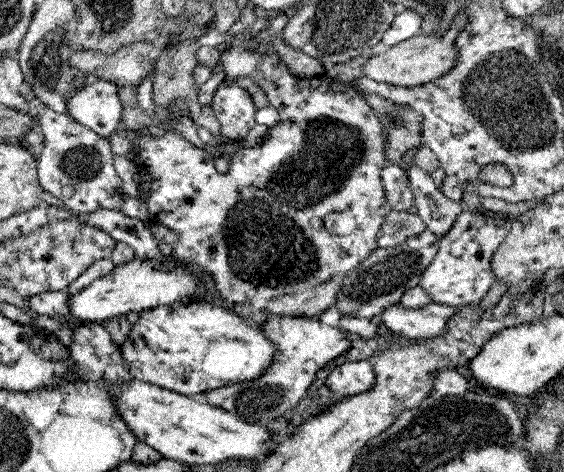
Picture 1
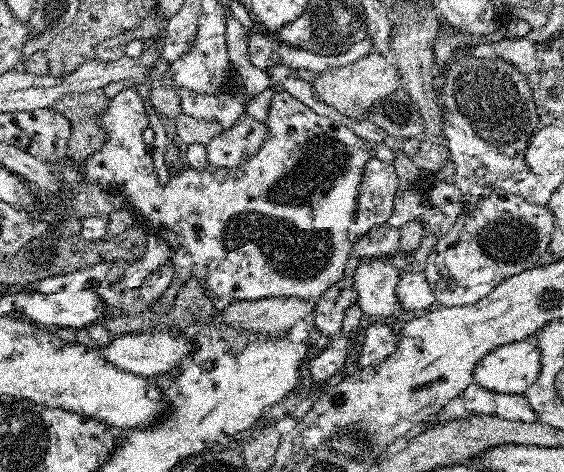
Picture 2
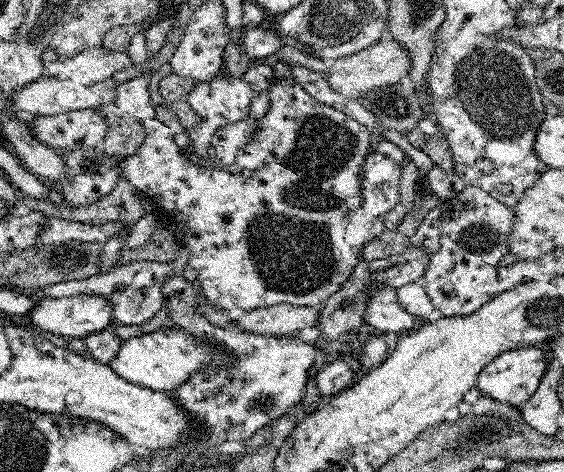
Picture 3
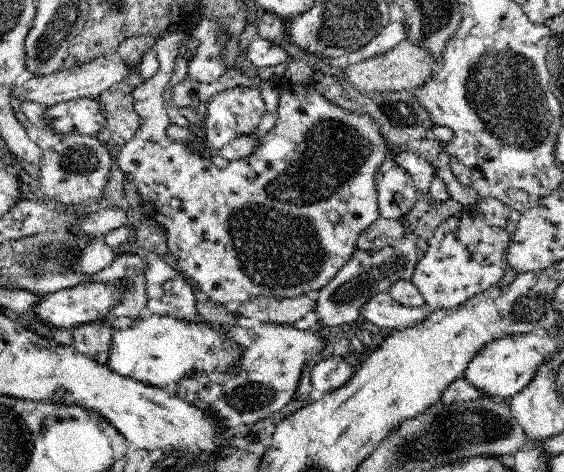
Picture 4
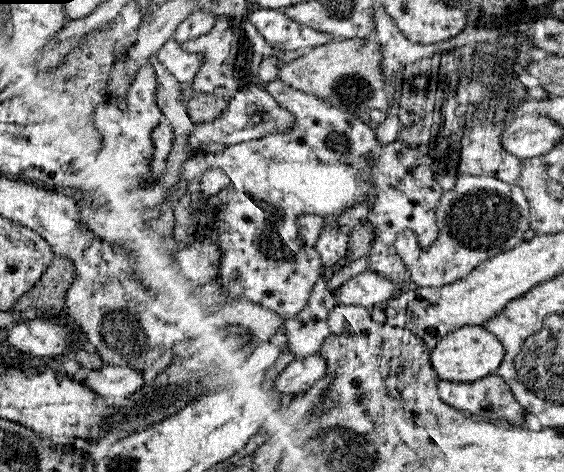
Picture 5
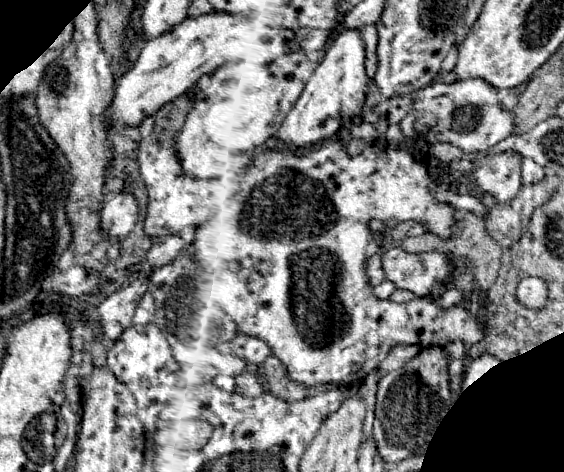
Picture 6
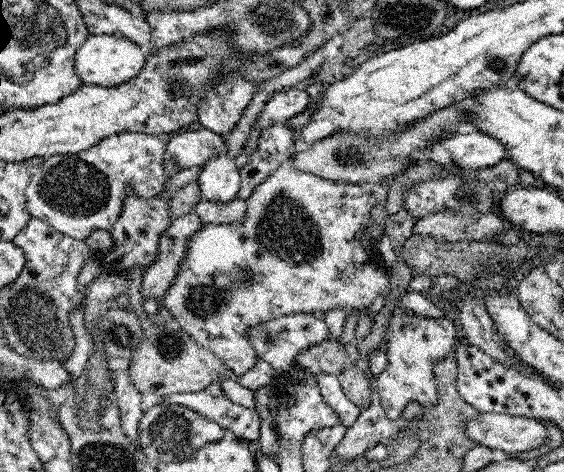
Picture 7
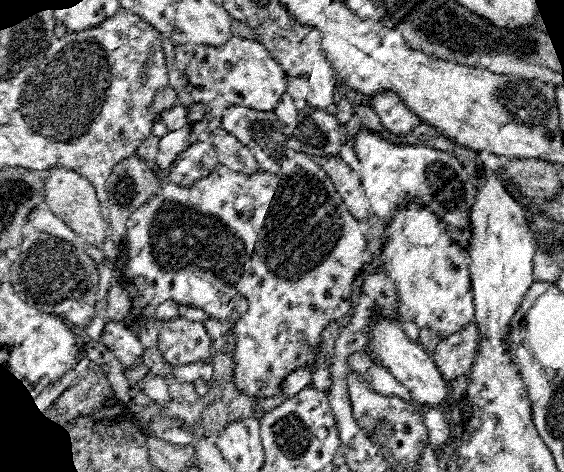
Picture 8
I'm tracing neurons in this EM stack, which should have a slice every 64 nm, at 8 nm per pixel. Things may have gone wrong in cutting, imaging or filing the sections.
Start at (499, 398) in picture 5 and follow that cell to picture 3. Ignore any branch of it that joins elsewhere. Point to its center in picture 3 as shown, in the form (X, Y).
(473, 403)

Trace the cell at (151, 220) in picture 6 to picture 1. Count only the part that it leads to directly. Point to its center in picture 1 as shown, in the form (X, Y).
(303, 345)

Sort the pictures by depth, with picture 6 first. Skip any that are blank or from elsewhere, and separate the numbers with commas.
6, 1, 8, 4, 3, 2, 7, 5

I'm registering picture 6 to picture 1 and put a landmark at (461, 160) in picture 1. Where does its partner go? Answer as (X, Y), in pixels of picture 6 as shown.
(230, 414)

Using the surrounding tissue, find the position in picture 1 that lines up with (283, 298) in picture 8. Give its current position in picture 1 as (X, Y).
(211, 205)

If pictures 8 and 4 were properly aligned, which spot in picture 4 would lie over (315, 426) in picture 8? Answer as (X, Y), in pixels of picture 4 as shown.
(80, 187)

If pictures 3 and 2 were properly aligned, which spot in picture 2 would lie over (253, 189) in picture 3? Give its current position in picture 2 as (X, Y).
(225, 185)

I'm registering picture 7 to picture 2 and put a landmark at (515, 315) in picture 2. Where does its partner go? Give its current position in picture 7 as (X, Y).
(85, 112)

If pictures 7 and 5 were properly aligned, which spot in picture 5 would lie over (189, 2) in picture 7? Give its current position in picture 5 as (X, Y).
(425, 453)

